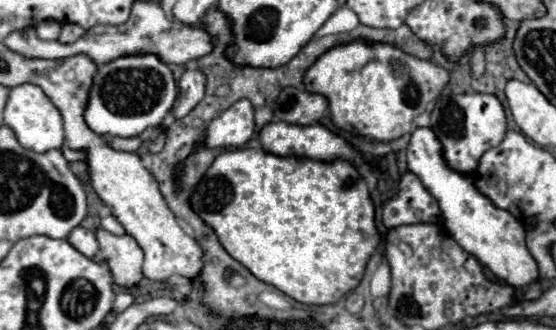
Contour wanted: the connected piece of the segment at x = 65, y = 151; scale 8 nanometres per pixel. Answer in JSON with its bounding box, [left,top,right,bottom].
[62,143,88,163]

